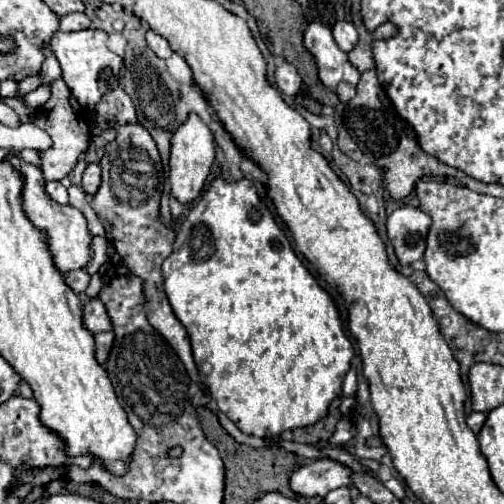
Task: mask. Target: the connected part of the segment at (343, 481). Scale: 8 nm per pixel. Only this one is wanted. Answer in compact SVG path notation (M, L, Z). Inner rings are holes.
M332 459L312 461L292 473L290 489L300 497L326 497L330 491L348 485L350 473L350 467Z

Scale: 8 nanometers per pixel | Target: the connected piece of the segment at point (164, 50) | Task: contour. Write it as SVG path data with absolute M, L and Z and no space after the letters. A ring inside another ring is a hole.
M148 31L148 33L146 33L146 41L148 41L150 49L152 49L158 57L168 59L168 57L172 55L172 49L170 49L168 41L166 41L162 35L158 35L158 33L154 33L154 31Z

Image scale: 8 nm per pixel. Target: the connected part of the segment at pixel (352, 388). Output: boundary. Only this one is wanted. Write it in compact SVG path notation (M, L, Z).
M351 366L350 370L344 377L344 381L342 383L342 393L341 397L349 397L356 393L357 390L357 373L356 368Z

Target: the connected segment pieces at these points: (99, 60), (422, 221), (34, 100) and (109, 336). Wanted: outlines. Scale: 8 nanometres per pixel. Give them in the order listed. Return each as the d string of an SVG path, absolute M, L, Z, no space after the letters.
M84 29L84 31L76 31L76 33L56 31L50 41L50 49L62 67L62 77L64 77L70 93L86 109L94 109L98 105L100 97L118 85L122 57L112 53L106 47L106 41L108 41L108 35L100 29L96 29L96 31Z
M400 207L388 217L386 221L388 239L392 241L400 265L406 267L422 259L426 249L428 227L430 217L422 213L418 207Z
M42 83L36 91L24 95L22 103L24 103L26 107L30 107L30 109L38 109L38 107L42 107L42 105L48 101L48 97L50 97L50 87Z
M104 331L104 333L96 333L94 335L94 341L96 341L96 361L100 365L104 365L106 359L108 359L108 353L110 353L110 347L112 347L112 339L114 339L112 331Z

